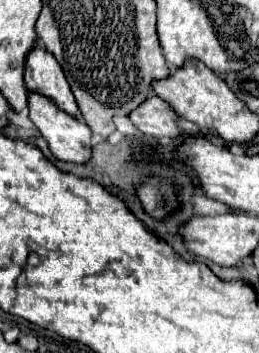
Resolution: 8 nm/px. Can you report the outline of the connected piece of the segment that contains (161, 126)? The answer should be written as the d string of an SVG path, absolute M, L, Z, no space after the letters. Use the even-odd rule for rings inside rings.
M149 97L129 115L129 119L147 137L175 139L181 135L181 129L177 125L177 113L173 113L171 105L167 105L161 97Z

